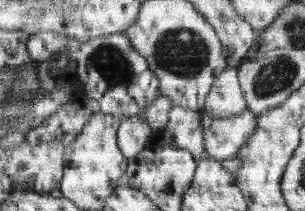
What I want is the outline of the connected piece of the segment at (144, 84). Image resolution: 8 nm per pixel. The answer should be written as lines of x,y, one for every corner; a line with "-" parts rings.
42,32
30,36
28,41
29,52
34,61
48,60
48,58
56,56
56,53
61,55
67,54
67,58
74,58
74,62
78,62
79,82
82,88
87,92
90,98
95,98
101,106
101,111
120,117
137,117
145,110
147,106
151,106
155,100
161,95
161,88
157,74
151,70
151,66
145,56
142,56
136,47
133,47
133,42
128,35
124,33
114,33
104,35
98,38
92,38
88,42
80,42
73,36
60,34
59,32

